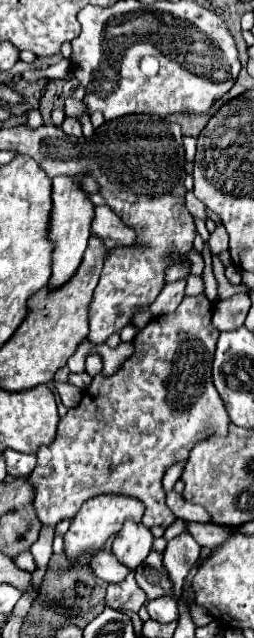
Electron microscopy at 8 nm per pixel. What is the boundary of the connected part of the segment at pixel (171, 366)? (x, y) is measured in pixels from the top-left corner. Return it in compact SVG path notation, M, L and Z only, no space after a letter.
M200 294L200 296L186 296L182 300L182 304L176 308L176 312L172 314L166 314L166 316L160 316L160 318L154 318L136 338L134 338L134 354L124 362L124 366L110 378L98 374L94 376L92 384L88 386L88 390L84 392L82 396L82 402L68 410L68 414L64 418L60 418L58 422L58 432L56 432L56 440L50 444L50 446L42 446L38 450L38 464L34 468L34 472L30 474L30 482L34 482L38 494L36 494L36 512L38 512L38 518L42 520L42 524L58 524L60 520L64 518L74 518L74 514L78 514L80 506L84 500L96 496L96 494L126 494L126 496L134 496L134 498L140 498L144 504L146 504L145 511L142 517L142 523L148 527L162 526L164 528L169 527L175 522L176 516L170 511L170 508L166 506L166 492L162 490L162 474L166 472L166 466L170 466L170 462L180 462L182 458L188 458L190 450L200 442L200 440L206 440L208 436L224 436L228 434L228 412L226 412L226 406L222 402L222 398L218 396L214 384L212 384L212 358L214 358L214 348L216 348L216 342L218 342L218 330L212 326L210 322L212 318L212 302Z

